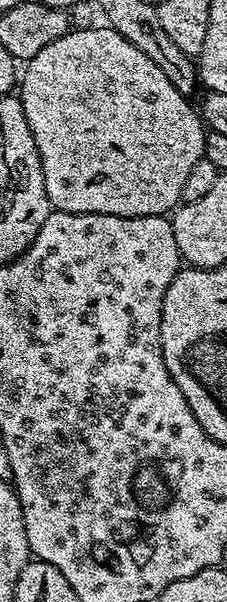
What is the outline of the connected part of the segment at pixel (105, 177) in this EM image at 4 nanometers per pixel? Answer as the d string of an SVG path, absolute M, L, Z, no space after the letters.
M110 27L72 28L25 62L17 96L25 107L33 143L41 155L45 191L61 213L100 213L118 217L162 217L183 201L185 178L203 155L208 130L192 102L169 83L149 59Z

